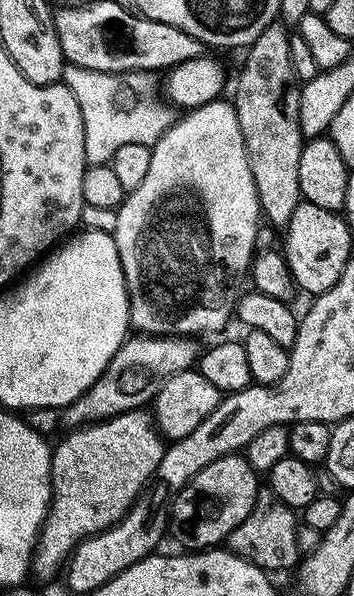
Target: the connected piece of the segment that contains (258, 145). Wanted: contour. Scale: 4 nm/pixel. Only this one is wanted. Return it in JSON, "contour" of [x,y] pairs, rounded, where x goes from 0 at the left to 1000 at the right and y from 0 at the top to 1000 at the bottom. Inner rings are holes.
{"contour":[[[797,34],[768,35],[737,59],[712,72],[698,87],[698,104],[675,122],[675,138],[664,143],[658,174],[669,206],[681,213],[681,233],[698,248],[703,280],[715,287],[715,300],[732,329],[732,347],[746,366],[771,376],[808,381],[828,354],[845,346],[845,309],[839,307],[839,273],[850,273],[850,253],[862,232],[845,211],[845,153],[847,138],[828,119],[828,106],[816,99],[816,72],[825,57]]]}

